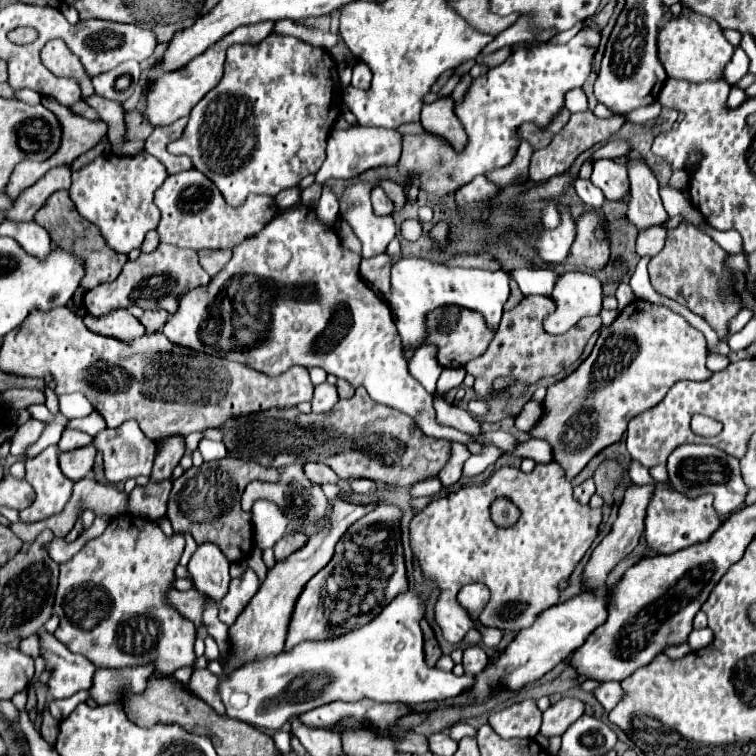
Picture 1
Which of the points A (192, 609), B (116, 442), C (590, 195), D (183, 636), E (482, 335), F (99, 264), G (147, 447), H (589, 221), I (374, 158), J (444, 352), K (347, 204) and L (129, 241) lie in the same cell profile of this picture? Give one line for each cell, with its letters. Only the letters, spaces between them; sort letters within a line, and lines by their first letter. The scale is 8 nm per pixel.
A
B G
C
D
E J
F
H
I
K
L

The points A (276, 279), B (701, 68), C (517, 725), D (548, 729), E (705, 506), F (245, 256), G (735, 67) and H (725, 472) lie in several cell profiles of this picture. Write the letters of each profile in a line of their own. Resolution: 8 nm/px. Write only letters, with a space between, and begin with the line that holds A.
A F
B
C
D
E
G
H

